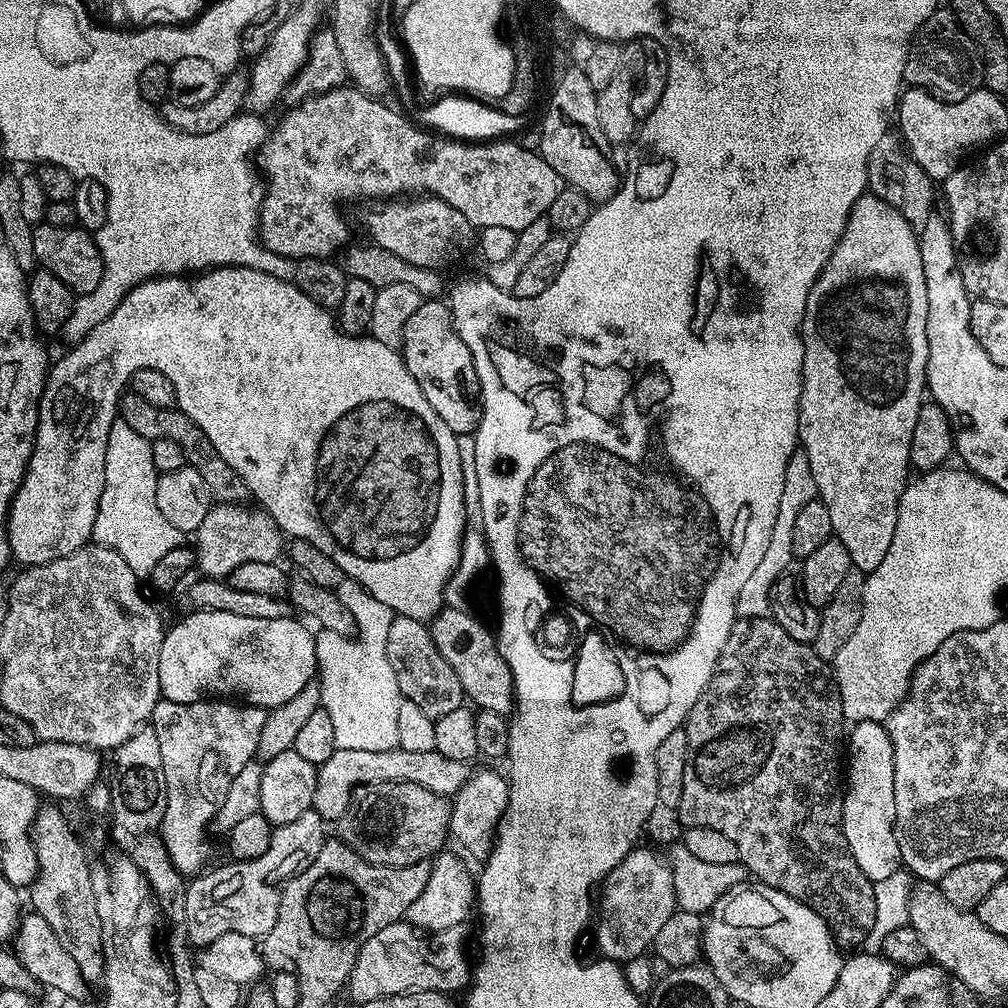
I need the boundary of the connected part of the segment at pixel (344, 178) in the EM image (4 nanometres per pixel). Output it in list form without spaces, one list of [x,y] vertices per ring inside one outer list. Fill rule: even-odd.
[[[355,86],[332,88],[329,92],[313,94],[299,101],[281,118],[280,125],[277,128],[273,127],[271,129],[268,139],[265,140],[258,153],[258,168],[262,173],[262,179],[265,183],[264,201],[260,207],[258,239],[266,250],[295,261],[314,258],[315,256],[323,256],[325,258],[335,257],[337,255],[335,252],[338,251],[337,253],[339,253],[349,243],[348,224],[344,221],[343,214],[340,213],[340,203],[343,200],[387,202],[393,198],[403,197],[405,194],[437,196],[442,202],[454,206],[454,210],[459,210],[472,223],[473,228],[477,230],[486,226],[507,226],[509,230],[514,230],[517,233],[522,231],[526,226],[530,226],[530,222],[545,219],[550,206],[554,203],[554,198],[558,198],[558,194],[566,186],[563,178],[558,174],[558,170],[554,170],[554,166],[550,166],[550,162],[546,162],[539,151],[532,149],[531,152],[530,149],[523,148],[520,144],[511,144],[510,141],[512,140],[508,138],[501,139],[499,142],[461,142],[459,139],[445,138],[435,131],[425,130],[423,127],[417,126],[412,120],[411,122],[408,121],[403,116],[403,111],[397,110],[398,112],[395,112],[394,109],[387,108],[383,104],[384,102],[383,99],[366,95],[365,92],[361,92]]]

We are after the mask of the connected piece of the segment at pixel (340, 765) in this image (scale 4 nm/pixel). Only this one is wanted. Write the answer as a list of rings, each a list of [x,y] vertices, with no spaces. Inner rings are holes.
[[[400,747],[391,748],[388,752],[337,748],[333,756],[326,758],[326,762],[317,767],[312,808],[326,822],[339,821],[340,815],[350,807],[357,789],[361,786],[389,784],[391,780],[426,786],[426,790],[434,790],[434,794],[451,798],[458,790],[462,790],[469,775],[467,763],[443,757],[436,751],[414,754],[414,750],[402,750]]]

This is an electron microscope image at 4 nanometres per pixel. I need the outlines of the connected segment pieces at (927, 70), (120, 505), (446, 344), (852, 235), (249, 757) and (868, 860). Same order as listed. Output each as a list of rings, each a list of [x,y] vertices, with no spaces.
[[[938,10],[922,22],[912,37],[904,67],[904,84],[921,88],[942,102],[966,98],[984,78],[984,60],[976,41],[970,39],[951,10]]]
[[[113,419],[108,431],[108,443],[104,445],[106,450],[106,478],[104,479],[104,489],[100,499],[100,509],[94,518],[94,530],[92,540],[95,543],[106,546],[118,554],[122,554],[126,566],[134,570],[137,578],[151,577],[154,566],[158,566],[159,560],[168,551],[181,547],[182,534],[170,522],[166,522],[162,510],[158,510],[158,498],[156,497],[156,481],[158,473],[154,466],[152,455],[152,441],[142,438],[142,434],[130,426],[122,419]]]
[[[425,299],[418,310],[410,314],[404,331],[402,355],[414,382],[422,386],[422,394],[426,394],[426,402],[434,406],[438,418],[442,418],[442,422],[446,422],[457,436],[475,433],[480,424],[478,374],[474,358],[452,325],[452,312],[443,299]]]
[[[865,194],[854,202],[848,215],[846,230],[834,246],[830,258],[825,262],[819,278],[814,282],[806,298],[804,320],[800,324],[800,339],[804,341],[804,377],[800,395],[800,438],[802,451],[810,458],[810,474],[814,474],[814,486],[818,499],[830,510],[830,526],[835,539],[846,546],[854,568],[865,574],[878,570],[890,542],[894,542],[894,526],[898,522],[898,502],[902,498],[910,475],[910,438],[914,435],[914,421],[918,418],[920,405],[926,400],[926,377],[928,374],[928,331],[926,330],[926,276],[922,274],[920,237],[894,206],[882,198]]]
[[[161,698],[154,706],[150,726],[158,734],[158,746],[162,746],[162,774],[166,774],[166,814],[160,837],[185,878],[195,877],[209,863],[210,825],[230,782],[238,778],[242,766],[257,759],[256,747],[267,717],[268,712],[254,704],[241,707],[220,698],[189,704]]]
[[[857,720],[851,725],[852,733],[846,736],[846,752],[852,757],[846,760],[846,787],[844,793],[844,818],[842,827],[844,829],[844,841],[848,844],[848,852],[854,858],[854,862],[858,862],[858,870],[862,870],[862,874],[866,874],[866,878],[872,883],[880,882],[882,878],[887,878],[890,874],[901,871],[902,861],[900,859],[900,851],[898,850],[898,838],[896,837],[896,815],[894,814],[894,746],[890,742],[890,734],[887,727],[879,720]]]

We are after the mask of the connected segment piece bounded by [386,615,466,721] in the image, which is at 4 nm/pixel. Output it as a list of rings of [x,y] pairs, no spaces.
[[[393,615],[390,622],[390,638],[386,638],[386,654],[390,658],[390,666],[394,666],[394,674],[400,683],[401,697],[422,710],[431,720],[458,710],[465,703],[462,682],[458,682],[458,674],[442,658],[429,625],[422,620]]]

